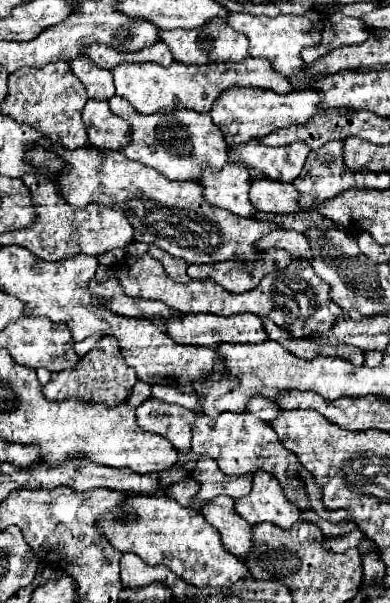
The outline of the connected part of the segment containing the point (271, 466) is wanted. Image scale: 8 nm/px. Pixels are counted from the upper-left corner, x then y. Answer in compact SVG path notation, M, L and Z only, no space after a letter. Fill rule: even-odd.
M226 411L218 419L198 417L196 423L192 425L192 451L196 455L208 455L208 457L220 461L218 467L228 475L244 475L244 473L254 473L258 469L264 469L264 471L272 473L276 479L280 479L280 483L286 491L286 497L290 497L290 501L294 505L298 505L298 509L312 509L320 517L324 517L332 523L348 519L348 515L344 511L330 513L324 509L320 487L312 481L312 475L300 465L300 461L294 453L284 449L284 445L278 441L278 435L270 427L270 423L266 423L254 415Z

